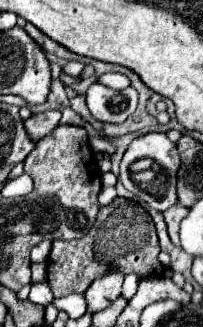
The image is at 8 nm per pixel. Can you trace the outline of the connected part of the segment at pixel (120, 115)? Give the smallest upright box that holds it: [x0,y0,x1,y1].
[86,83,138,123]

